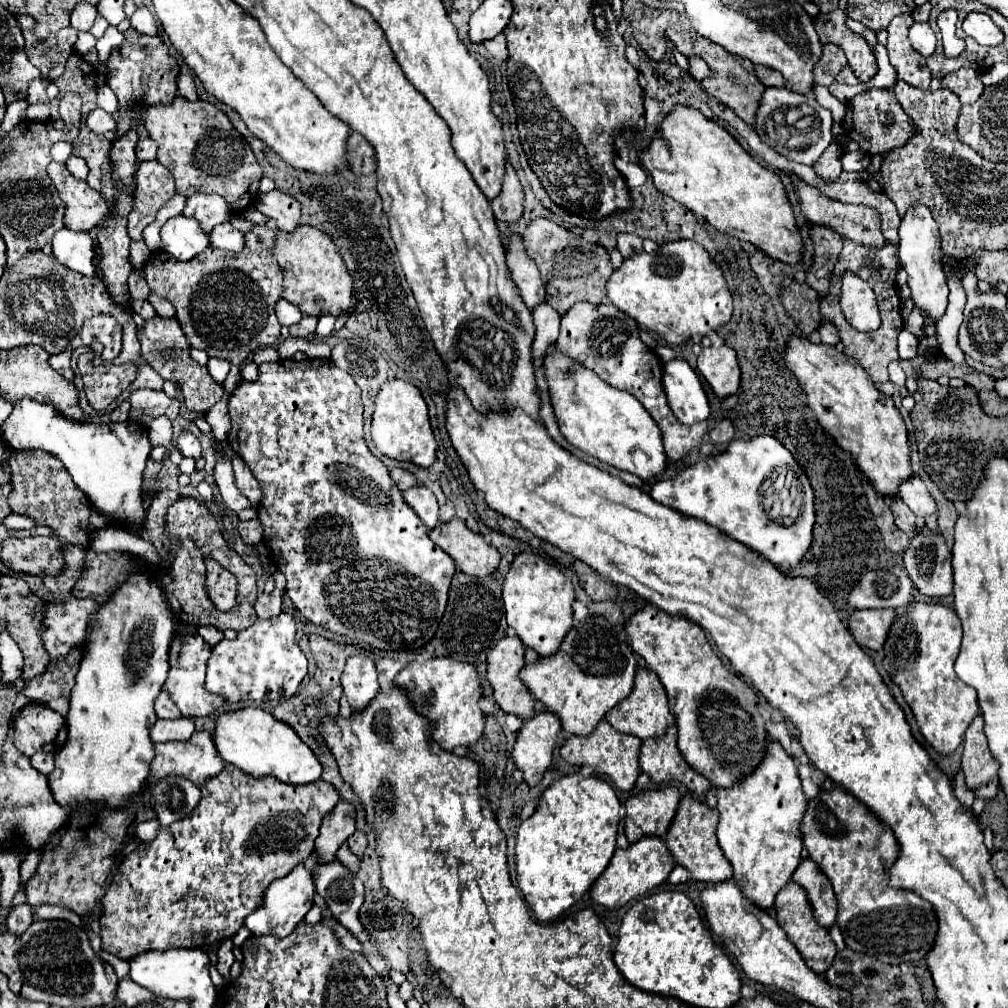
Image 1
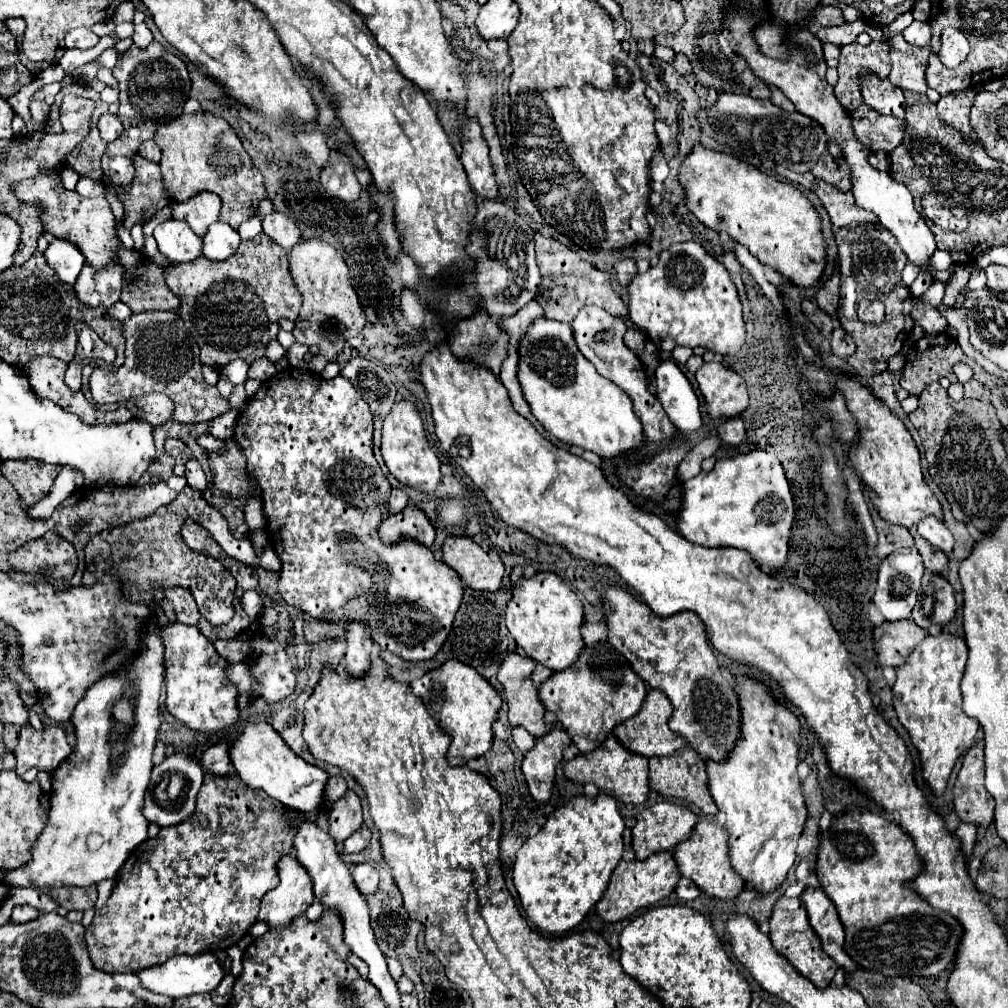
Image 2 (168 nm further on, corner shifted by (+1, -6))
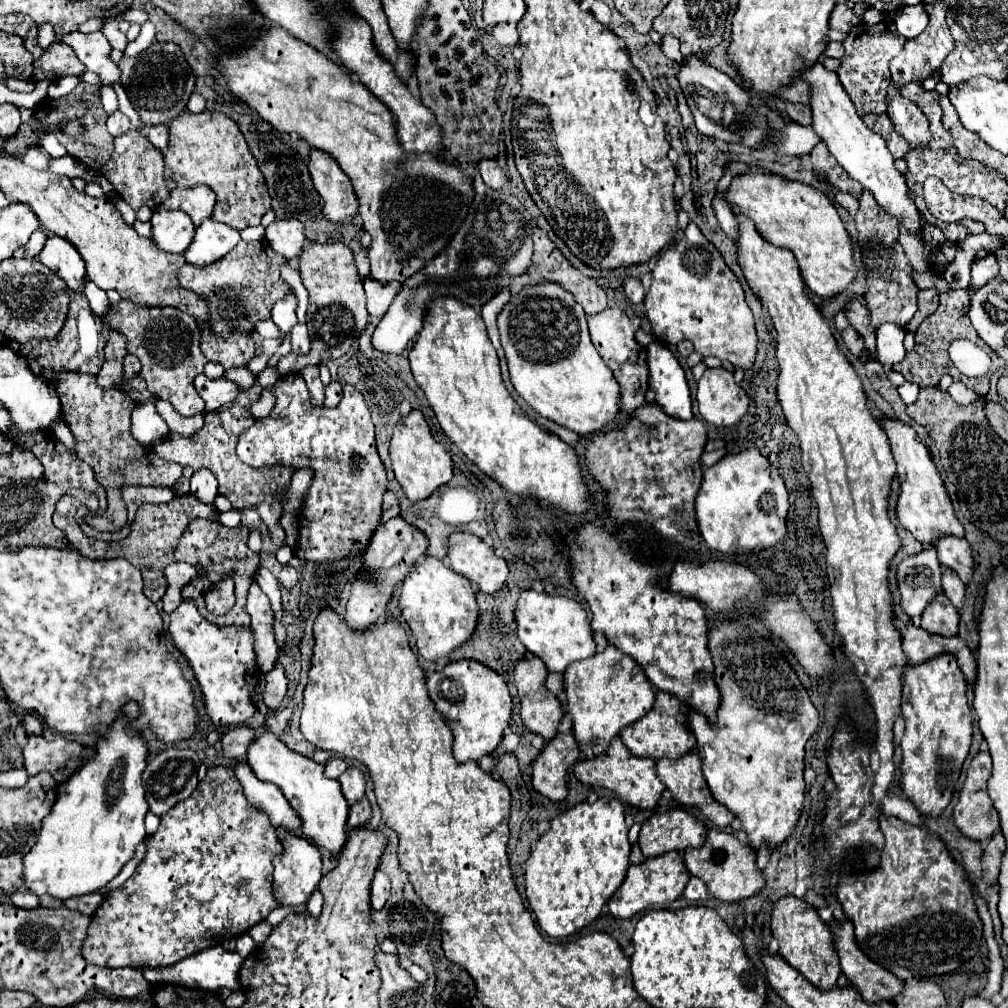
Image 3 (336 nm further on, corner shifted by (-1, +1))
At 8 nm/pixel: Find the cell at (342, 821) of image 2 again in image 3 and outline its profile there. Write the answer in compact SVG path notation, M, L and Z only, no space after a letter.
M349 767L337 781L341 783L341 791L349 805L355 805L357 801L361 801L365 797L365 779L359 769Z

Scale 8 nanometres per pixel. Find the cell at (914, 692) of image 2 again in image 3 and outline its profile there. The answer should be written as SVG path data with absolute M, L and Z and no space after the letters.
M941 653L903 673L905 735L903 749L903 791L925 815L939 815L953 795L953 787L967 759L973 719L967 699L967 681L953 653Z

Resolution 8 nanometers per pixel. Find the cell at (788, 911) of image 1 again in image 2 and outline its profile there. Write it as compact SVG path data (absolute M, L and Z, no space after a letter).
M779 898L773 906L773 914L769 918L769 938L773 942L773 948L791 962L791 966L805 978L809 978L817 988L827 988L837 972L837 964L821 950L821 942L815 936L815 930L809 924L807 910L801 900L791 898Z

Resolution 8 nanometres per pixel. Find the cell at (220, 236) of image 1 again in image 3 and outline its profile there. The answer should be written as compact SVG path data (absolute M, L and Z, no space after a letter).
M207 219L197 227L195 241L184 257L193 265L209 265L227 255L239 241L241 235L237 229L231 229L229 225L215 219Z

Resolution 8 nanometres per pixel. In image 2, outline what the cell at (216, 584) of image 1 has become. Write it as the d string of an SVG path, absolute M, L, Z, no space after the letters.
M187 486L171 504L157 508L153 516L131 520L125 526L101 532L97 538L91 538L85 546L85 568L89 570L89 564L93 564L93 570L85 572L85 584L91 584L99 576L105 574L119 574L125 582L125 590L131 590L129 600L143 604L143 606L155 606L165 598L165 590L173 586L189 588L195 596L199 612L213 624L221 626L227 624L233 618L233 592L235 592L235 578L233 574L219 562L209 556L203 556L199 552L193 552L181 538L181 526L183 522L191 518L199 522L203 528L207 528L211 534L215 534L221 548L235 558L237 562L245 566L257 566L259 558L255 554L255 548L251 546L249 538L237 540L229 532L227 520L219 510L209 506L201 492Z

